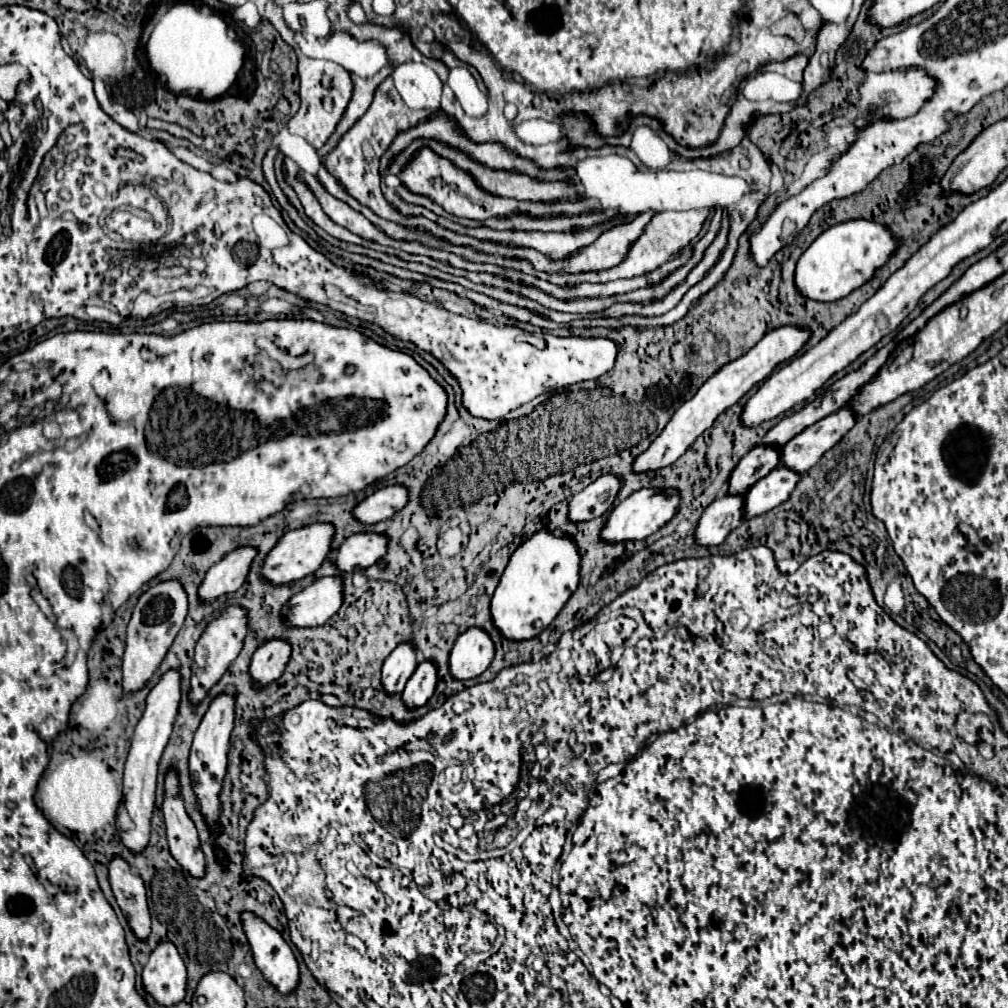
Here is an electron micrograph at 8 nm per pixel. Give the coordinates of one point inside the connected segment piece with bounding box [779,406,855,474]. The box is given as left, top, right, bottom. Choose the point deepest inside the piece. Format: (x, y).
(804, 451)

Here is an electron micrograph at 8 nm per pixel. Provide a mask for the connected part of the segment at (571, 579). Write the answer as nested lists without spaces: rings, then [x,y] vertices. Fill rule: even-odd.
[[[547,530],[537,532],[515,550],[499,580],[499,586],[491,600],[491,618],[495,628],[503,638],[511,642],[531,640],[539,636],[561,612],[563,604],[575,592],[577,584],[579,584],[577,546],[573,546],[569,538],[553,536]],[[563,554],[567,556],[565,558],[567,566],[563,566]]]

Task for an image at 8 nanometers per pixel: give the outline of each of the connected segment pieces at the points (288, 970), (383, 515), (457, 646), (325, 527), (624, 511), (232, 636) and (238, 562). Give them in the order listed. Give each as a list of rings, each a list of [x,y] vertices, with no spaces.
[[[249,910],[241,912],[241,924],[251,944],[255,964],[263,972],[263,976],[273,986],[277,986],[281,994],[295,990],[299,982],[299,968],[293,950],[281,936],[281,932]]]
[[[387,486],[373,492],[363,502],[359,502],[353,508],[353,518],[359,520],[361,524],[371,526],[371,524],[391,518],[405,504],[407,504],[407,490],[403,486]]]
[[[469,628],[453,644],[449,656],[449,672],[455,680],[477,678],[489,668],[493,654],[493,640],[483,630]]]
[[[309,524],[297,530],[287,530],[267,554],[261,566],[261,578],[273,586],[285,586],[313,574],[329,554],[331,538],[333,538],[333,526],[329,524]]]
[[[645,488],[645,490],[637,490],[633,492],[627,500],[619,502],[607,516],[605,526],[601,528],[601,542],[605,544],[619,544],[619,542],[631,542],[631,540],[645,540],[647,536],[651,536],[653,532],[657,532],[663,524],[667,524],[675,510],[679,506],[679,494],[675,490],[671,490],[669,494],[663,492],[655,492],[653,488]]]
[[[229,606],[219,618],[215,618],[205,634],[199,638],[197,642],[197,648],[195,648],[195,662],[193,662],[193,668],[191,668],[191,690],[189,690],[189,704],[191,706],[199,706],[201,700],[207,696],[209,688],[213,688],[221,676],[227,672],[229,664],[237,658],[237,654],[241,652],[243,648],[243,638],[245,638],[245,632],[247,632],[247,618],[245,618],[245,610],[241,608],[235,608],[235,606]]]
[[[247,546],[247,548],[235,550],[233,554],[227,554],[221,562],[211,566],[209,572],[205,574],[201,586],[199,586],[199,592],[197,592],[199,602],[211,604],[219,596],[225,596],[225,594],[239,590],[241,584],[245,582],[245,576],[249,572],[249,566],[251,566],[255,554],[257,552]]]

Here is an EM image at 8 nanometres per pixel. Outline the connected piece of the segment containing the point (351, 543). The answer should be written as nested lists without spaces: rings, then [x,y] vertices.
[[[353,534],[333,554],[339,572],[359,572],[373,566],[387,552],[387,538],[381,534]]]

